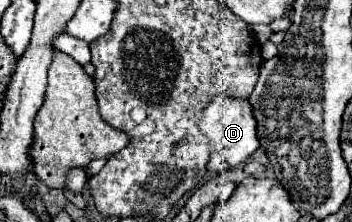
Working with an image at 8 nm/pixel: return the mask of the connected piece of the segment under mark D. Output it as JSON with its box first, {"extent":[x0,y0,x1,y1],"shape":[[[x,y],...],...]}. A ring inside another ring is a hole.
{"extent":[199,97,259,169],"shape":[[[217,97],[205,109],[203,119],[199,123],[199,129],[209,137],[211,151],[217,151],[219,155],[223,155],[227,169],[233,169],[239,163],[245,163],[259,149],[255,119],[253,119],[249,101],[231,101],[231,97]]]}

